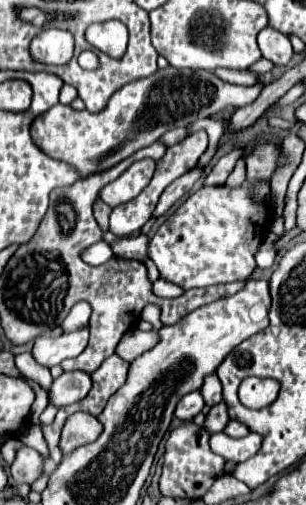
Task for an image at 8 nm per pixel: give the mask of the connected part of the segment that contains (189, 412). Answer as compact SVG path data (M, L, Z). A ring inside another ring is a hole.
M190 392L190 394L186 394L178 402L178 406L176 406L176 418L188 422L188 420L192 420L202 410L202 406L204 406L202 394L200 392Z

